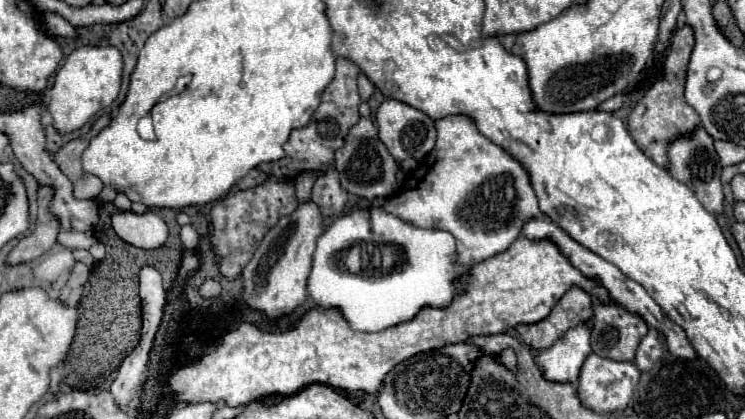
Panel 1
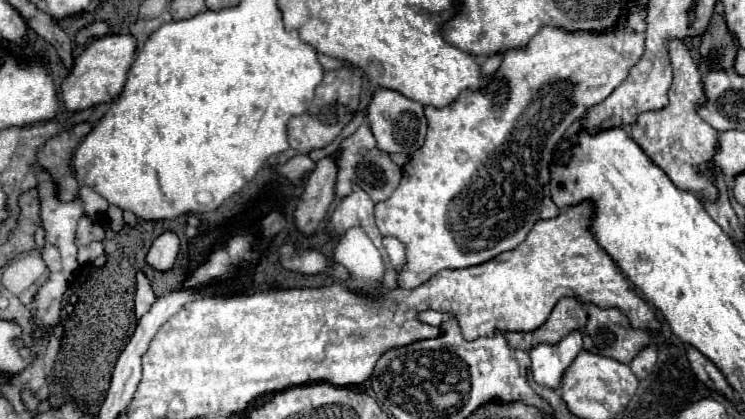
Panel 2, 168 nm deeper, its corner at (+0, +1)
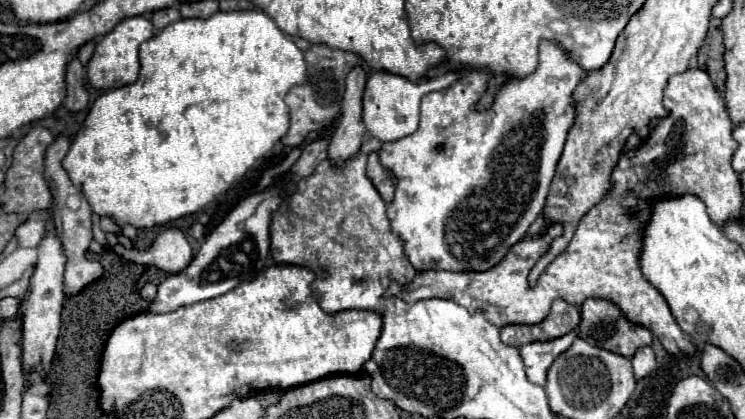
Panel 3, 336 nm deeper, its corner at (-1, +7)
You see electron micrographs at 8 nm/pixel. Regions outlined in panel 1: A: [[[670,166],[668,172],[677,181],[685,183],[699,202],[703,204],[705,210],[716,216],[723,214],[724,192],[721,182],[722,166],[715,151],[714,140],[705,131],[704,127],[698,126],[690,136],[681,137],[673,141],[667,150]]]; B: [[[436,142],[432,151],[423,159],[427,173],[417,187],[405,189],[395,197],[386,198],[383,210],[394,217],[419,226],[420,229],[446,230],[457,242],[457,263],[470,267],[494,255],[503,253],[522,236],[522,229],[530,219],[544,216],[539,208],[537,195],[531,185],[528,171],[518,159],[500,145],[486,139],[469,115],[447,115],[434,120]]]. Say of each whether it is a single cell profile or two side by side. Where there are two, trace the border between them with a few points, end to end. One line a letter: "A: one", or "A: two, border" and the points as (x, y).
A: one
B: one

